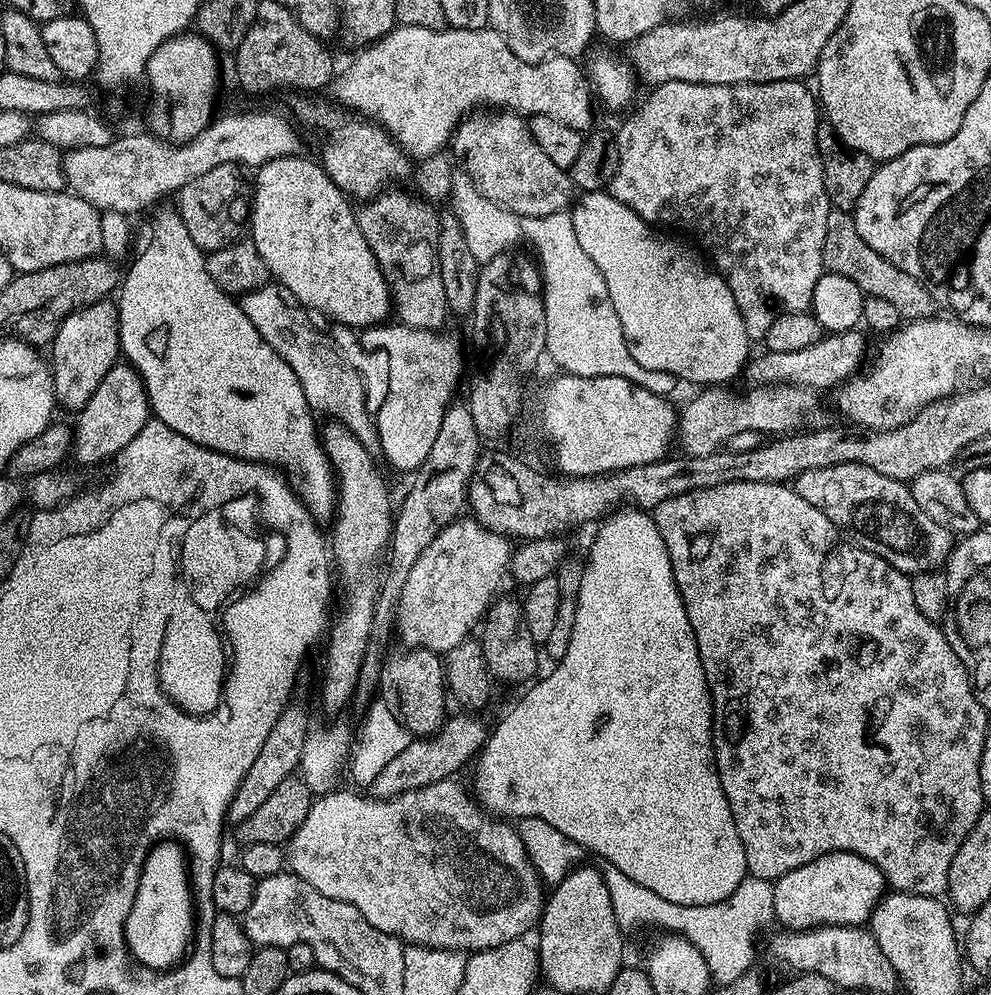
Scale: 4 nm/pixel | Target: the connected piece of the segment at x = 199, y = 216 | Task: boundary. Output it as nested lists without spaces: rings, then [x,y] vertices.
[[[223,164],[206,170],[194,178],[178,193],[178,211],[190,238],[205,253],[225,248],[245,235],[246,225],[250,220],[250,184],[244,181],[241,165]]]

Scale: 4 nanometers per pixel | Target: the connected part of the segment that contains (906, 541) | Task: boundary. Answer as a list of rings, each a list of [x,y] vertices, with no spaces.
[[[835,464],[806,470],[796,477],[794,487],[810,506],[818,506],[845,537],[878,554],[898,571],[905,574],[935,572],[947,565],[954,547],[954,534],[923,512],[905,481],[886,478],[886,474],[870,470],[870,466]]]

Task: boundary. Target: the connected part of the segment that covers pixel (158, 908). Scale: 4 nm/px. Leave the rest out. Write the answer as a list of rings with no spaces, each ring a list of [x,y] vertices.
[[[167,833],[158,835],[152,845],[144,849],[138,859],[142,863],[136,872],[133,892],[127,899],[125,920],[120,922],[120,935],[128,944],[129,956],[134,959],[136,969],[147,975],[174,974],[182,966],[187,966],[197,948],[200,936],[206,931],[206,909],[195,896],[196,882],[190,867],[190,850],[178,838]]]

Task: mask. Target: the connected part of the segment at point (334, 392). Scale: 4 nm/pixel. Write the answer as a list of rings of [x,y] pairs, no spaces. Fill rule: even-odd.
[[[269,282],[258,290],[245,292],[238,300],[240,309],[254,322],[258,334],[275,350],[298,374],[302,382],[302,394],[306,394],[309,408],[317,413],[325,412],[325,417],[344,424],[370,450],[379,449],[380,435],[376,432],[373,413],[368,412],[368,396],[364,393],[364,376],[356,365],[352,347],[358,344],[358,336],[353,329],[338,324],[313,312],[292,299],[290,290],[281,284]]]

